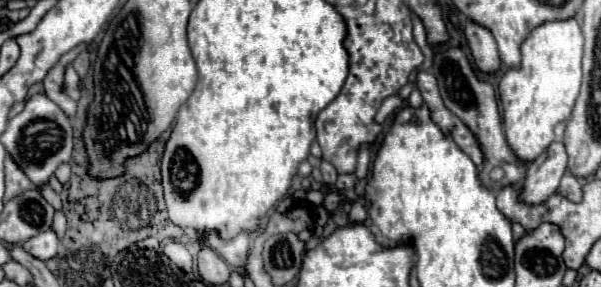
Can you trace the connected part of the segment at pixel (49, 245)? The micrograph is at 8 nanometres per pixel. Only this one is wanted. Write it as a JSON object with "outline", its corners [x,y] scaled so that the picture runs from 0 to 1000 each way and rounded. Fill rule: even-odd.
{"outline":[[[82,798],[75,812],[65,812],[52,833],[45,833],[38,847],[38,868],[45,868],[45,882],[52,882],[55,895],[68,902],[68,909],[78,909],[85,895],[95,889],[95,868],[98,868],[98,826]]]}

